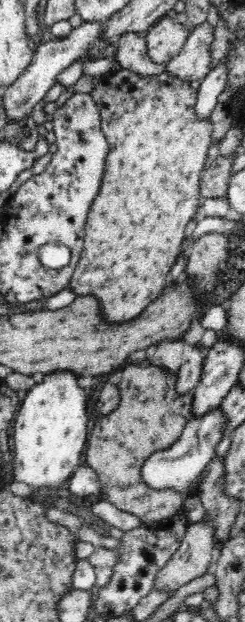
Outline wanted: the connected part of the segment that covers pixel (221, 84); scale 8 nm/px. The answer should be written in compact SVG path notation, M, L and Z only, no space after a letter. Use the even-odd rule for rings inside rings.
M223 61L201 81L194 112L198 120L204 121L210 120L210 114L214 111L219 95L227 87L227 67L224 66Z

